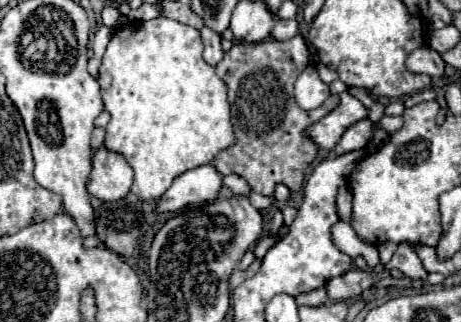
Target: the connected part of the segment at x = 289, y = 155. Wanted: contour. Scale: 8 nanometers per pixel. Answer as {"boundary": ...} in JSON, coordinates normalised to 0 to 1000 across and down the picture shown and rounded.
{"boundary":[[[653,109],[623,127],[579,121],[562,134],[510,134],[488,165],[484,189],[471,202],[471,233],[497,276],[501,382],[514,438],[505,457],[484,463],[462,500],[479,543],[523,543],[562,606],[592,606],[597,568],[614,568],[631,593],[653,587],[662,531],[688,488],[688,469],[679,469],[679,450],[666,438],[666,394],[735,326],[731,301],[714,301],[696,332],[675,345],[640,332],[636,258],[670,189],[675,171]]]}

